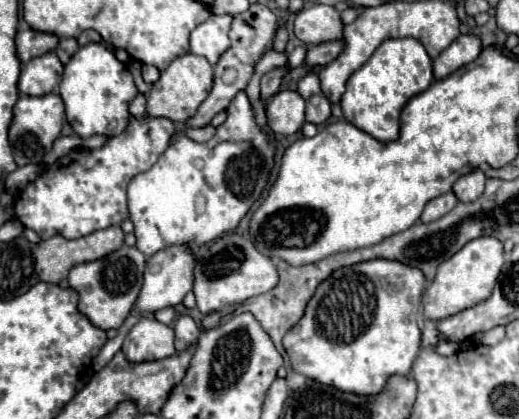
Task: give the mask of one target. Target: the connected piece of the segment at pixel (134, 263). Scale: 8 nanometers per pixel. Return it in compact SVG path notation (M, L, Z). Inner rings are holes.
M123 245L121 249L105 255L103 259L75 265L69 273L69 285L79 295L79 313L83 313L95 327L109 331L119 329L133 309L133 303L143 283L145 255L137 247Z

